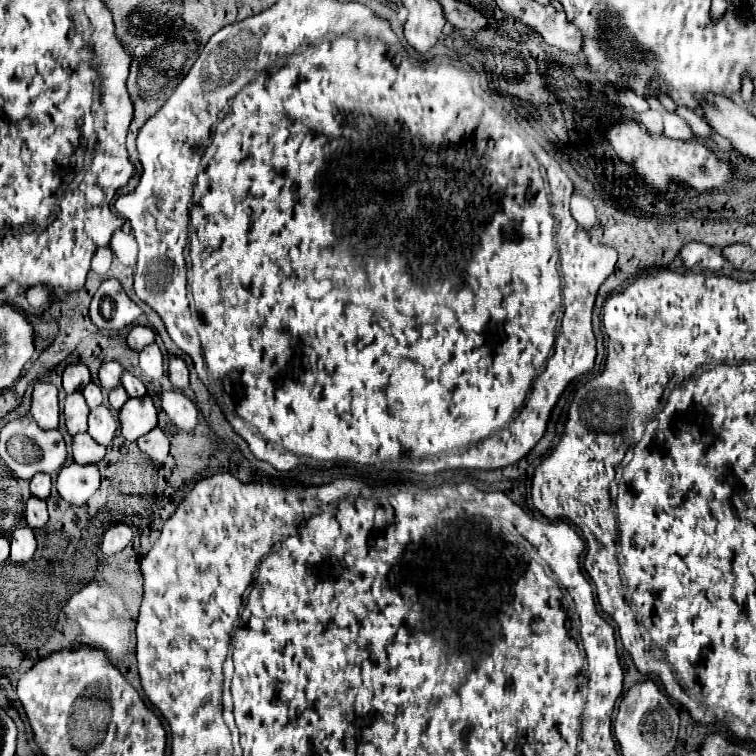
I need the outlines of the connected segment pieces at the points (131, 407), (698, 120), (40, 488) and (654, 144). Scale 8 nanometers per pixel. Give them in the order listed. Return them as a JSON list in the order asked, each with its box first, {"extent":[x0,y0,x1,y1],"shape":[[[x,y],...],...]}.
[{"extent":[119,396,157,442],"shape":[[[149,396],[129,398],[119,412],[119,422],[123,438],[135,442],[139,436],[151,432],[157,426],[157,408]]]},{"extent":[675,106,711,138],"shape":[[[677,106],[677,108],[675,108],[675,114],[681,116],[681,118],[691,126],[693,134],[697,134],[697,136],[701,136],[701,138],[709,138],[709,136],[711,136],[711,128],[709,128],[709,124],[705,122],[705,118],[703,118],[701,114],[695,114],[693,110],[683,108],[683,106]]]},{"extent":[31,474,51,500],"shape":[[[35,474],[31,478],[31,494],[41,500],[47,500],[49,492],[51,492],[51,476],[49,474]]]},{"extent":[605,120,733,192],"shape":[[[633,120],[613,124],[605,132],[605,136],[611,142],[611,146],[615,148],[617,156],[623,162],[635,166],[635,172],[641,176],[641,180],[657,190],[669,190],[673,186],[673,180],[683,180],[689,186],[703,192],[713,186],[729,182],[729,178],[733,176],[731,168],[725,162],[717,160],[717,156],[707,146],[703,146],[699,142],[673,140],[673,138],[667,138],[665,134],[649,134],[649,132],[641,130],[639,124]]]}]

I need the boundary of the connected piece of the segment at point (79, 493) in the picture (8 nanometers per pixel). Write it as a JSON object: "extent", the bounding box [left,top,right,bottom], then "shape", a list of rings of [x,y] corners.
{"extent":[57,462,99,506],"shape":[[[71,462],[69,466],[63,466],[57,476],[57,492],[59,496],[71,504],[71,506],[83,506],[97,490],[99,490],[99,470],[95,464],[79,466]]]}

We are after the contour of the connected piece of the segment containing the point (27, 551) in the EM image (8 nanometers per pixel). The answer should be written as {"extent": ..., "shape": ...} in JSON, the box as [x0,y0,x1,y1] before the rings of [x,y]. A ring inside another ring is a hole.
{"extent":[11,526,37,562],"shape":[[[29,526],[17,528],[11,534],[11,560],[13,562],[29,562],[35,550],[37,550],[37,540]]]}

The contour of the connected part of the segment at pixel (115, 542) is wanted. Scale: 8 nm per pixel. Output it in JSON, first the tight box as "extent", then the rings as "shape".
{"extent":[99,524,133,556],"shape":[[[115,524],[105,530],[99,548],[105,556],[111,556],[111,554],[121,552],[131,542],[131,538],[133,538],[133,532],[127,524]]]}

